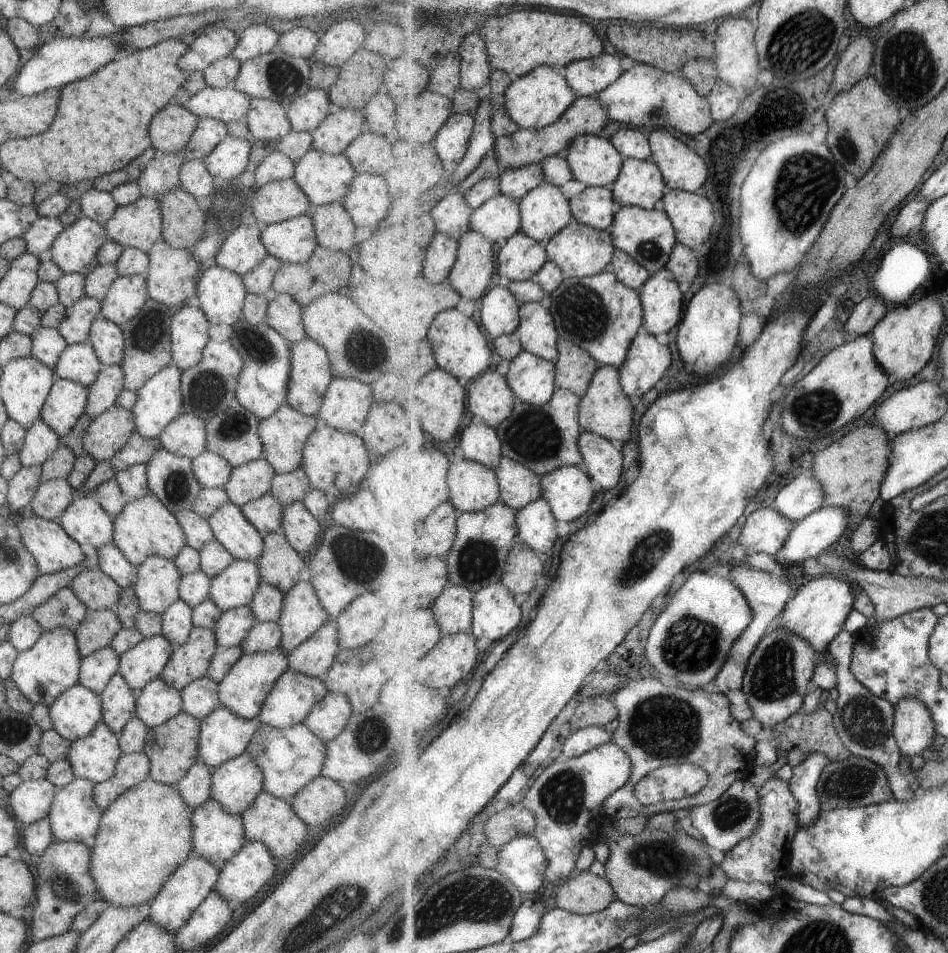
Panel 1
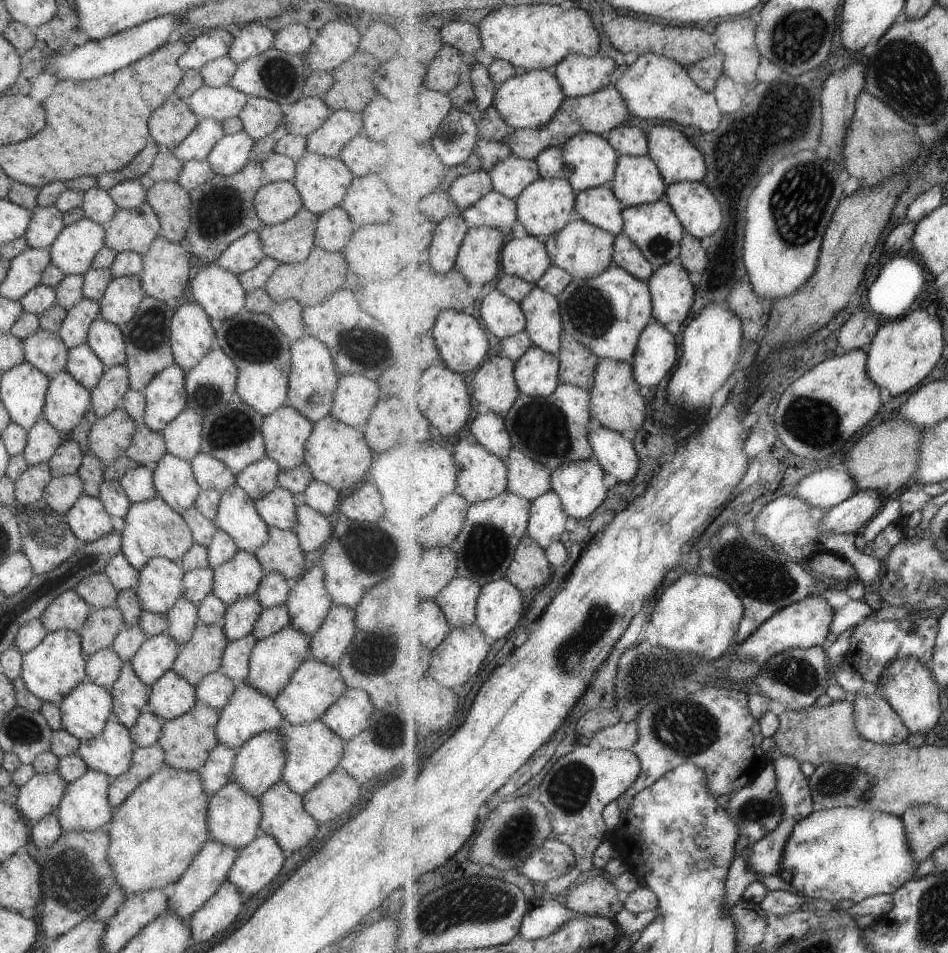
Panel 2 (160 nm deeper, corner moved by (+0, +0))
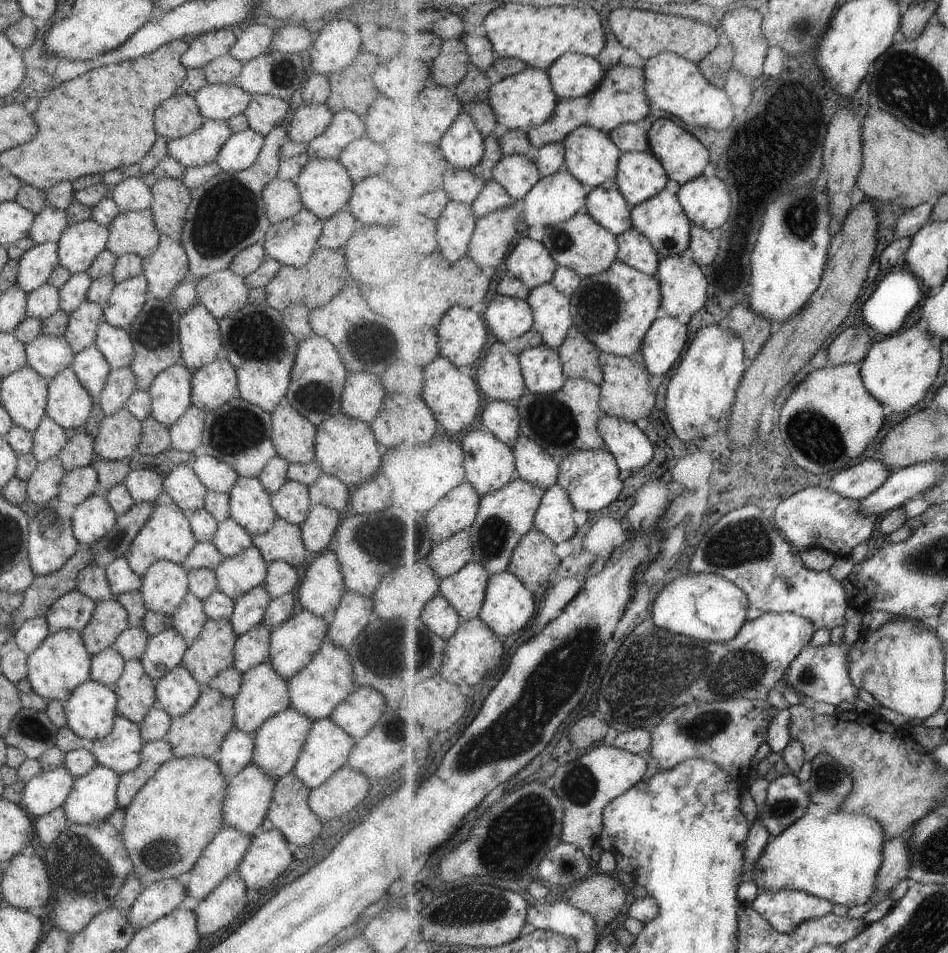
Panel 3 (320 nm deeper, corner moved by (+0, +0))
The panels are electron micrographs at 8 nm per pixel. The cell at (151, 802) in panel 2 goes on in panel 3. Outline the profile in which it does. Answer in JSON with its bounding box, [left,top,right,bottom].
[121,757,227,886]

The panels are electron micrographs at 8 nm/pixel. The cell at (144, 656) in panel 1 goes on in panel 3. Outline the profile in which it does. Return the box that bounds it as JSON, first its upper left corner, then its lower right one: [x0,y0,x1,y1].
[139,627,186,682]

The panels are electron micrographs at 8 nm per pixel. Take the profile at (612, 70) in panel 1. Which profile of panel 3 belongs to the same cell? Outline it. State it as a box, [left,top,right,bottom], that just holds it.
[548,53,606,99]

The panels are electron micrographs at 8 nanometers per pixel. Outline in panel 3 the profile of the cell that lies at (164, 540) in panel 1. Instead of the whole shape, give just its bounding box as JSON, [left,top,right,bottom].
[124,499,195,577]

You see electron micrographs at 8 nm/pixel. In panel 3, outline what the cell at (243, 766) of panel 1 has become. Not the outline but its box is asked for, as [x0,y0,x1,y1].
[251,708,311,780]

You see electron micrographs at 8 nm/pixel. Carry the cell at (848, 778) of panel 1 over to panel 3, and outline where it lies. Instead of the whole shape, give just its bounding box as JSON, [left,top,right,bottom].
[803,754,853,811]

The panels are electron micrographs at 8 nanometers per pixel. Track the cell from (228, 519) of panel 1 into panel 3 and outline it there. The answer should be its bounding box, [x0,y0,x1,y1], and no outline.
[228,477,276,538]

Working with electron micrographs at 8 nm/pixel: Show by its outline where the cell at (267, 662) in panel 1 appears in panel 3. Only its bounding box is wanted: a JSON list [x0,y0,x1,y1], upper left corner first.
[265,610,328,681]

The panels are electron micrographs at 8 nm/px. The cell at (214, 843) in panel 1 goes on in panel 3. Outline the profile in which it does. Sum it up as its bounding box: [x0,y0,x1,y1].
[221,764,275,836]

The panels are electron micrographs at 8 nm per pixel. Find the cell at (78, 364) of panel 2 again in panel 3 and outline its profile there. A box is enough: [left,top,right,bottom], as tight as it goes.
[70,345,110,398]

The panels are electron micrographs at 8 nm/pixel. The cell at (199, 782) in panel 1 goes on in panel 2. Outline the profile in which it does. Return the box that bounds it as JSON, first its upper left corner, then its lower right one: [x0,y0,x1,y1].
[195,743,236,795]

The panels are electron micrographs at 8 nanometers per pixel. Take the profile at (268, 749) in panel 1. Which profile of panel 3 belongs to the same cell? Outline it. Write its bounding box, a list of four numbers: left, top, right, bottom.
[290,718,355,790]

